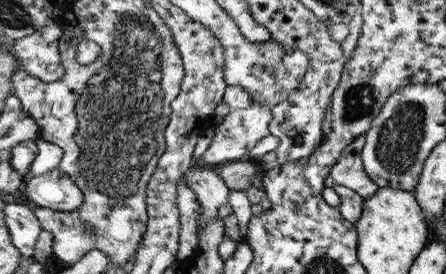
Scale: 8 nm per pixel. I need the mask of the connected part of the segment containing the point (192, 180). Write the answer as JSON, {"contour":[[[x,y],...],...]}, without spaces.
{"contour":[[[203,166],[185,176],[185,185],[196,194],[200,204],[198,226],[206,226],[210,220],[217,218],[217,210],[225,206],[230,188],[216,171],[214,166]]]}

